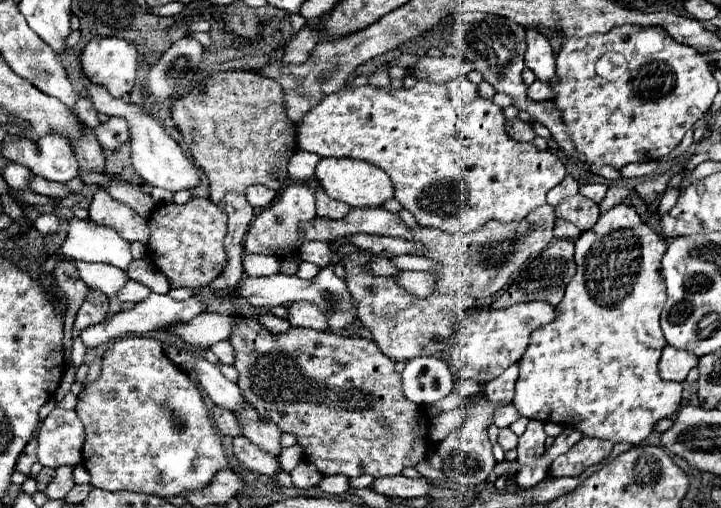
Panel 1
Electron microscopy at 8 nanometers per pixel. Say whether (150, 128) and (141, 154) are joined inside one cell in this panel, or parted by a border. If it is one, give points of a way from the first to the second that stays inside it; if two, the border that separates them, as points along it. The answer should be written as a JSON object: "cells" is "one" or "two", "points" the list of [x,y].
{"cells":"one","points":[[142,131]]}

